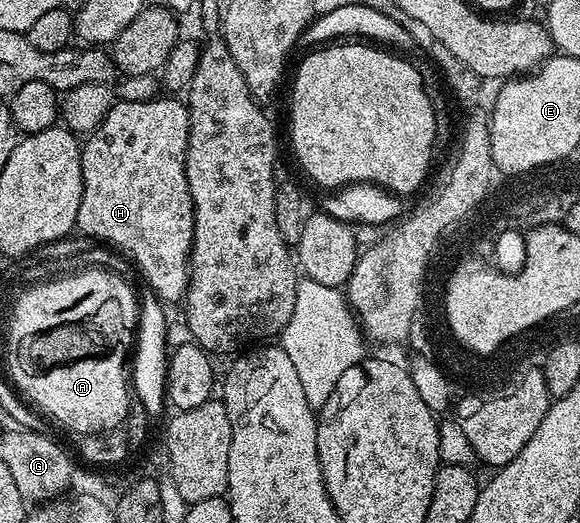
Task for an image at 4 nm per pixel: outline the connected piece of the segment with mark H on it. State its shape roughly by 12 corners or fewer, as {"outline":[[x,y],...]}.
{"outline":[[116,100],[81,145],[78,232],[187,292],[189,111]]}

